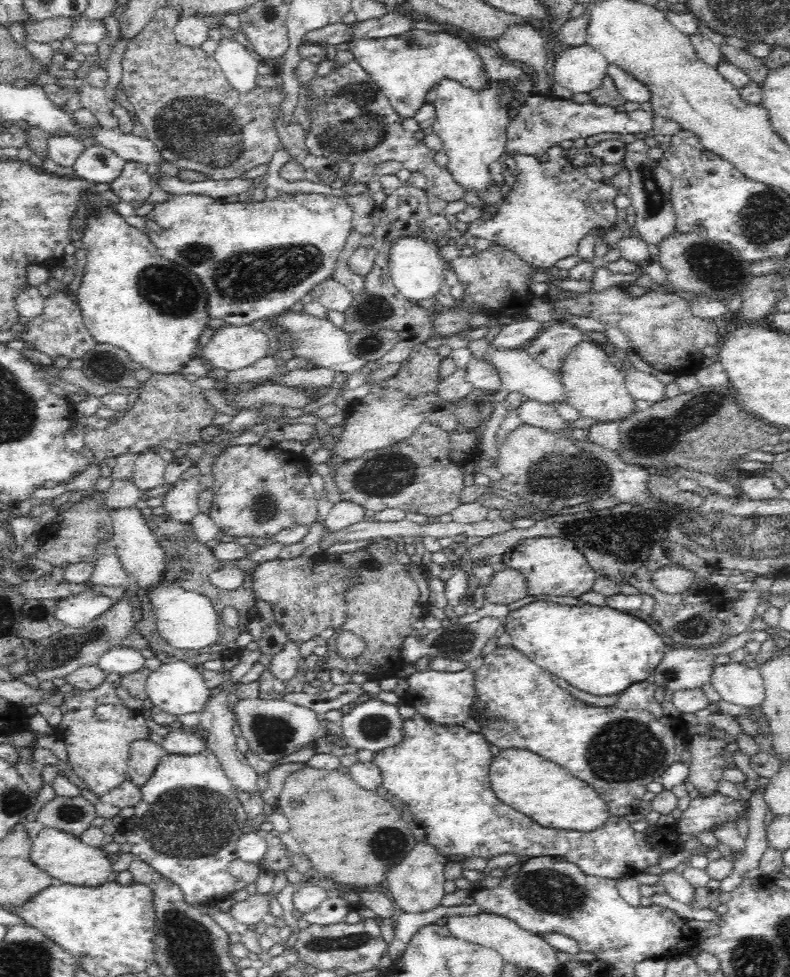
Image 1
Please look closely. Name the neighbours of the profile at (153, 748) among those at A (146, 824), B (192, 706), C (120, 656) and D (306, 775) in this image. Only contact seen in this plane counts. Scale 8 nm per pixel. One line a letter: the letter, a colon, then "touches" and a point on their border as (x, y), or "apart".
A: touches (155, 771)
B: apart
C: apart
D: apart

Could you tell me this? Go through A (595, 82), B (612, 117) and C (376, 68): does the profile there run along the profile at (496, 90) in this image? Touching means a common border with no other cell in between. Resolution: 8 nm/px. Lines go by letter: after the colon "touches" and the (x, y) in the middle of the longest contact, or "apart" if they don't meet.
A: apart
B: touches (504, 136)
C: touches (465, 85)

